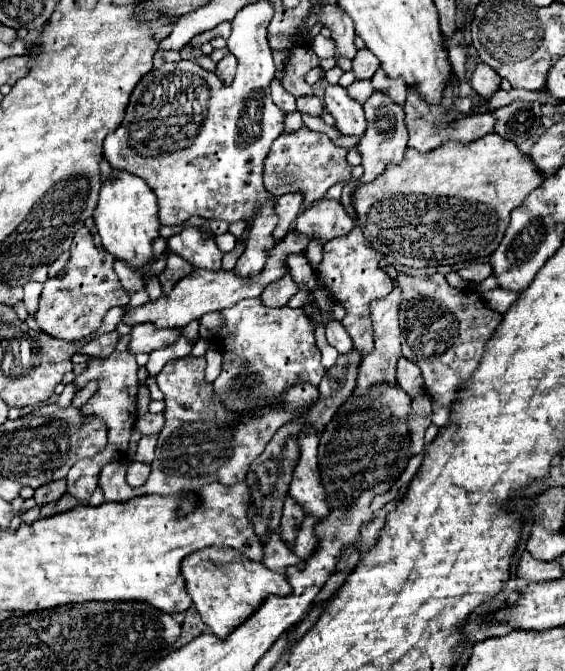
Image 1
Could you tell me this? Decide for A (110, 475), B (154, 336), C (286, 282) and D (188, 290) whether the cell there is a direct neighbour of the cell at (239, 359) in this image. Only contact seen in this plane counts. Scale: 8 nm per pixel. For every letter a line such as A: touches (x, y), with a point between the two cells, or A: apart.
A: touches (236, 413)
B: apart
C: touches (270, 306)
D: touches (238, 302)

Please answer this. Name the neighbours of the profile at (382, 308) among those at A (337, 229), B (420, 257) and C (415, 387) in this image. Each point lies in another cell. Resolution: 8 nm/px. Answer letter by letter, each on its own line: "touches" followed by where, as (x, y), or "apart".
A: apart
B: apart
C: touches (396, 369)

